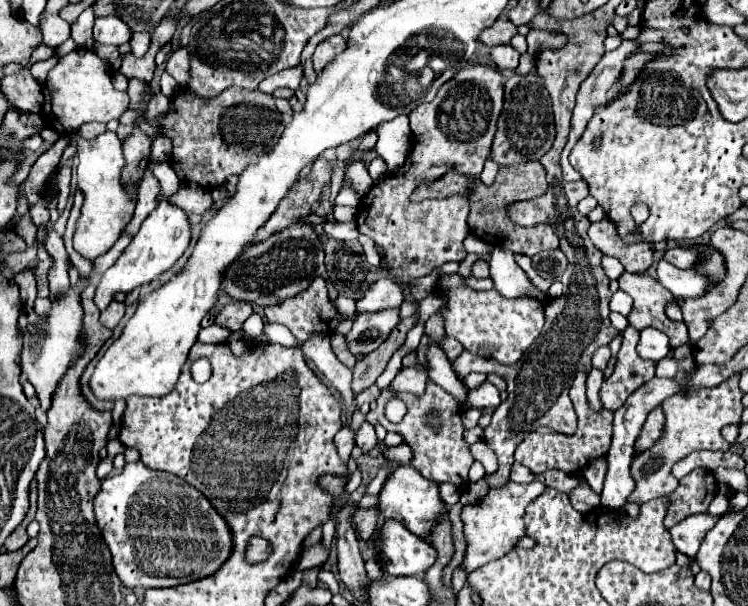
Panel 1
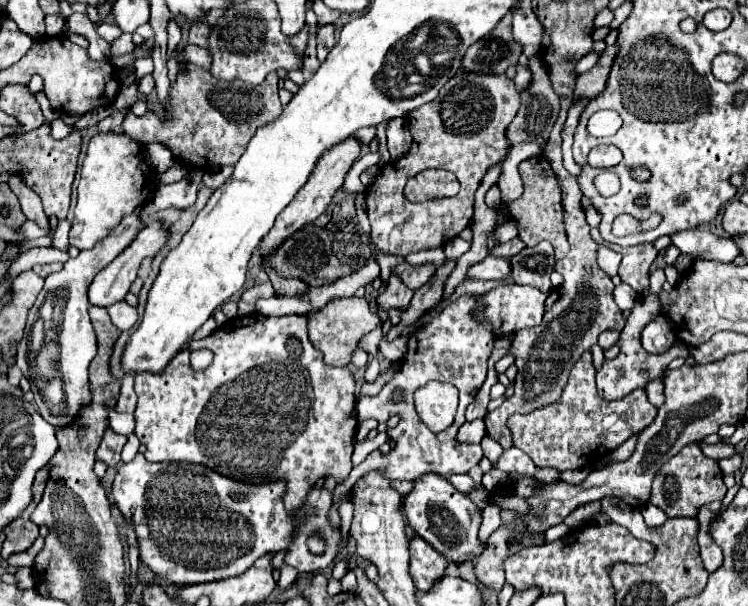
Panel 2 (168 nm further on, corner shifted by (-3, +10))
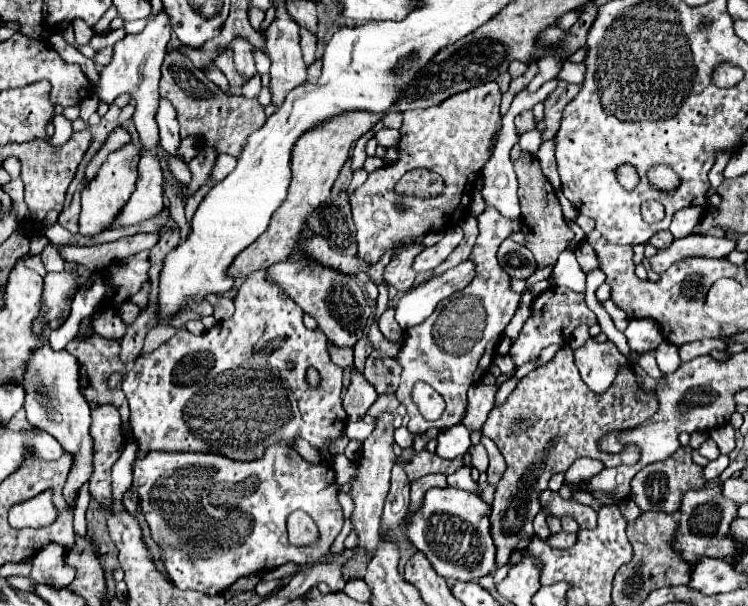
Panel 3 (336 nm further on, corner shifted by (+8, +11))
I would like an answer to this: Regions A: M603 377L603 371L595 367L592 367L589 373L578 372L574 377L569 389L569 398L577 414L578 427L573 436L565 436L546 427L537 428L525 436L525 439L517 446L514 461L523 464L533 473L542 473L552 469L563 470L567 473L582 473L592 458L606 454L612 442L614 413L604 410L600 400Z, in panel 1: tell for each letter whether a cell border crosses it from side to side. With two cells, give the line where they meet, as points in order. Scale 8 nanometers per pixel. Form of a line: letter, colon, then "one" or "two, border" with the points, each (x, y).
A: two, border (588, 373), (585, 378), (585, 401), (593, 410), (603, 410)

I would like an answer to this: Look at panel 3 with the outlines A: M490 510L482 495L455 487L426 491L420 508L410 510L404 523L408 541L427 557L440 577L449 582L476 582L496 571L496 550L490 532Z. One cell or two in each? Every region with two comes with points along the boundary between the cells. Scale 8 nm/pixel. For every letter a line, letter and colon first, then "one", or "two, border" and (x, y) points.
A: one

